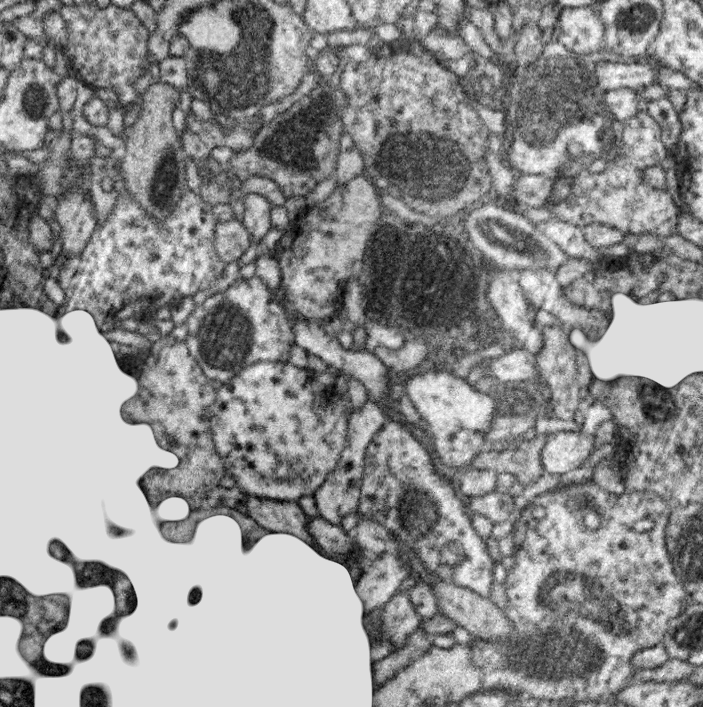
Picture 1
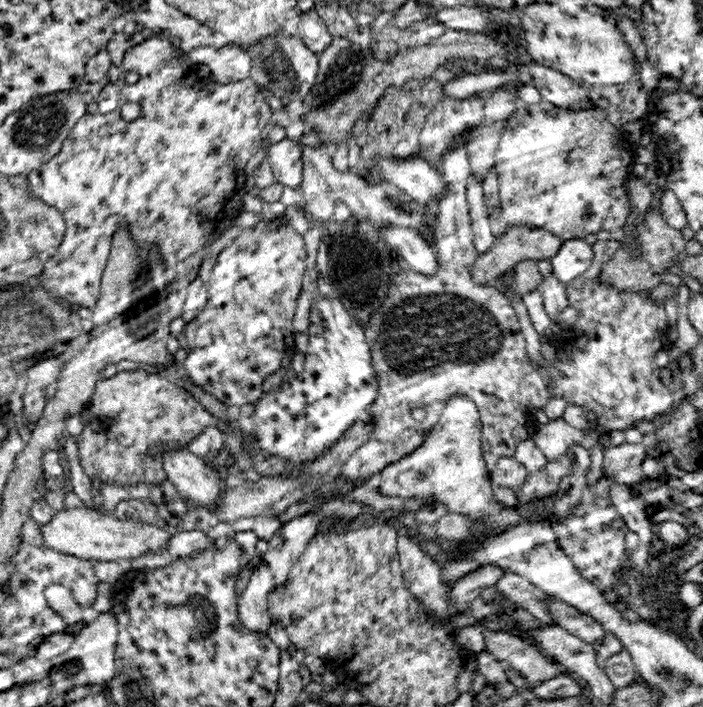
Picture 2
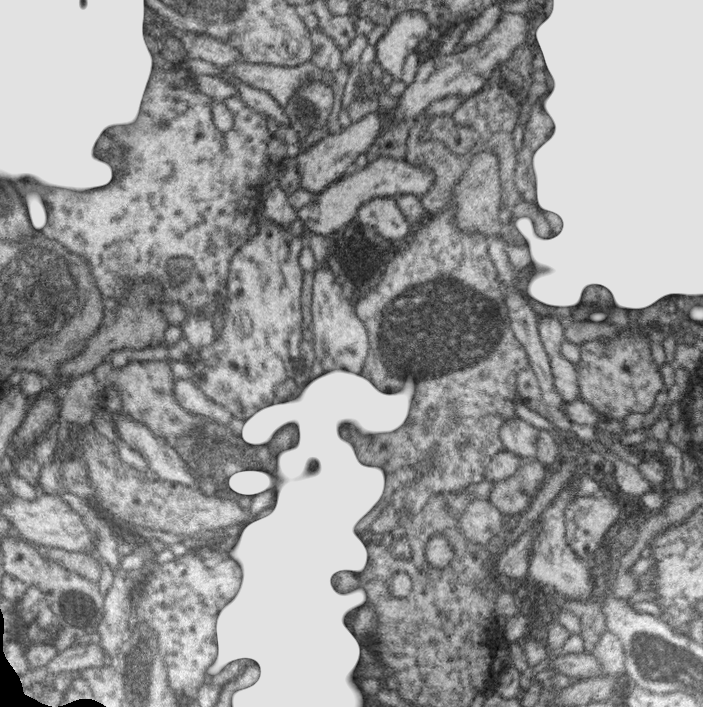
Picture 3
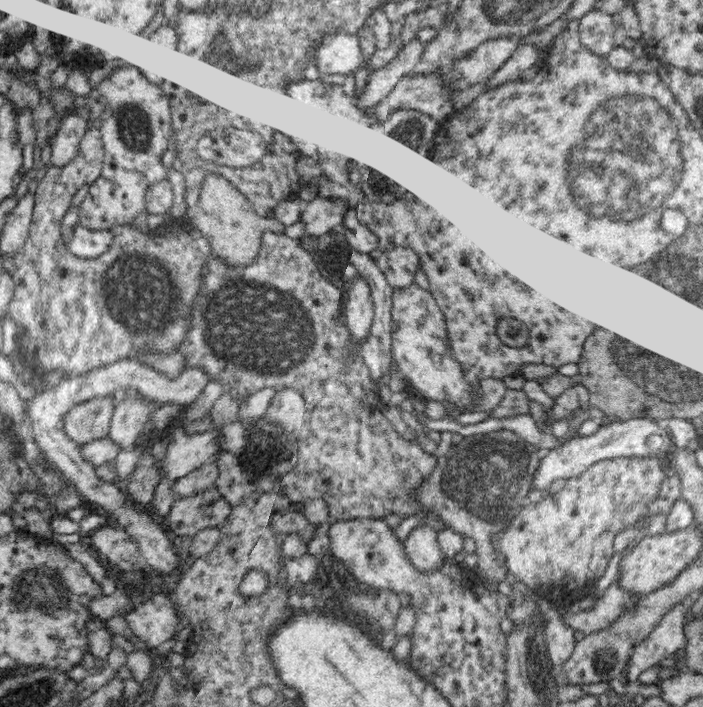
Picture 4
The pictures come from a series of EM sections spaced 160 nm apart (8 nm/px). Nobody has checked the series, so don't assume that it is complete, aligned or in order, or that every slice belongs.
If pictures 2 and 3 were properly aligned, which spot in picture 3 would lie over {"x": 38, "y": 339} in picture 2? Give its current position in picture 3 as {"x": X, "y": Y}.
{"x": 46, "y": 312}

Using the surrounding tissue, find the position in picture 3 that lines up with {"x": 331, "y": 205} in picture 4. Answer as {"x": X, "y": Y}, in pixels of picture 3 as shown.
{"x": 362, "y": 196}

